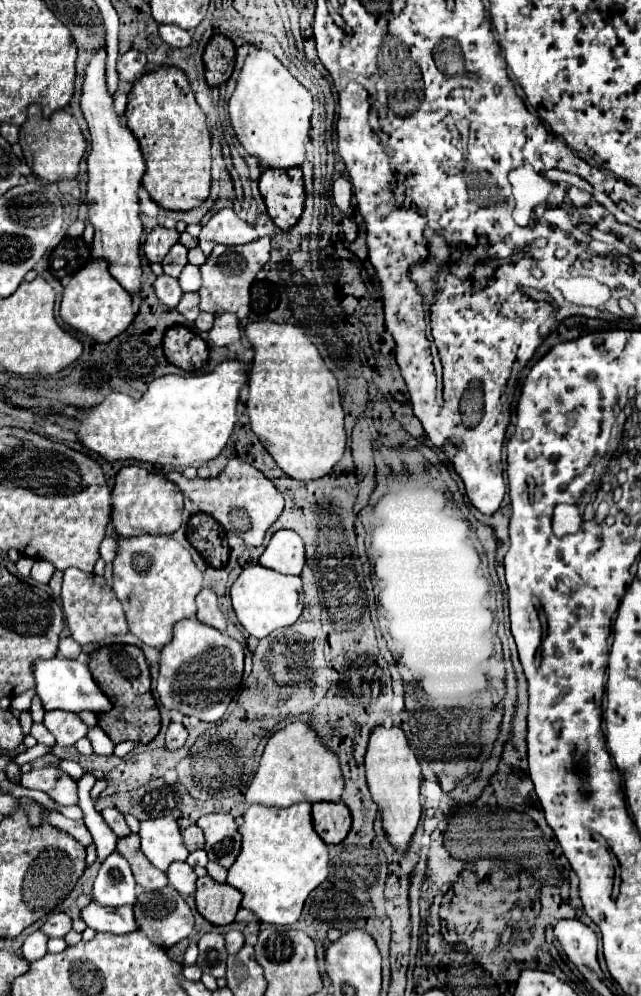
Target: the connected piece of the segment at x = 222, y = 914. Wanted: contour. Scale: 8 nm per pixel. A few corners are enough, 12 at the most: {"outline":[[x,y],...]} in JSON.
{"outline":[[198,878],[198,912],[216,926],[234,922],[240,890]]}

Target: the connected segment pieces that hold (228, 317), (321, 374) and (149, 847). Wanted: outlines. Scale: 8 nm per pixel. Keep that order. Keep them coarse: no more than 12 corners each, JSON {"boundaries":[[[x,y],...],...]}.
{"boundaries":[[[232,312],[218,314],[210,342],[228,346],[240,340],[238,316]],[[258,320],[252,432],[290,478],[346,446],[336,378],[294,324]],[[172,816],[140,822],[144,856],[162,872],[188,850]]]}

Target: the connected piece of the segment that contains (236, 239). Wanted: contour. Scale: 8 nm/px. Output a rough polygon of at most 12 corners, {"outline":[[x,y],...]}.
{"outline":[[222,208],[202,226],[198,246],[238,246],[258,238],[232,208]]}

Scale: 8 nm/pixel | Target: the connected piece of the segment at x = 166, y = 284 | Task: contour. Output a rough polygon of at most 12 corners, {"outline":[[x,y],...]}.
{"outline":[[156,278],[154,290],[166,306],[176,308],[182,298],[178,280]]}

